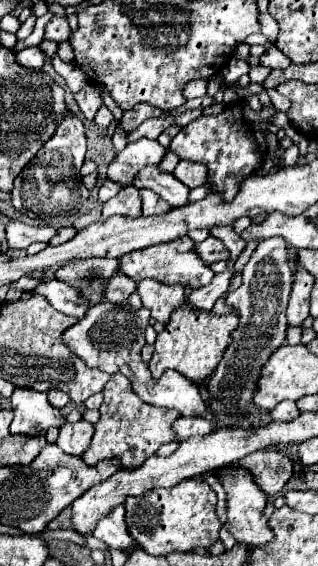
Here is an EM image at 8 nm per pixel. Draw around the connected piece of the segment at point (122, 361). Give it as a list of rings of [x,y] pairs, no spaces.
[[[102,301],[98,305],[92,305],[88,309],[86,317],[80,319],[76,325],[72,325],[64,333],[64,343],[68,343],[68,349],[72,349],[72,353],[82,357],[88,363],[88,367],[100,369],[110,375],[122,373],[124,377],[128,377],[132,391],[148,405],[176,409],[184,417],[194,417],[196,413],[204,415],[206,407],[200,397],[200,391],[188,377],[184,377],[182,373],[176,373],[174,369],[164,371],[160,379],[152,377],[148,363],[144,363],[140,357],[140,351],[146,343],[144,331],[150,321],[150,311],[144,307],[132,309],[132,307],[126,307],[126,303],[128,301],[122,301],[122,303]]]

